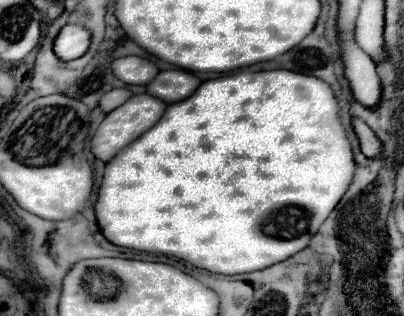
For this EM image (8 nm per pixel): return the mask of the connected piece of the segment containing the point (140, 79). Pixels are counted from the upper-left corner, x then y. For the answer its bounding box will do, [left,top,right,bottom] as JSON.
[110,57,158,85]

